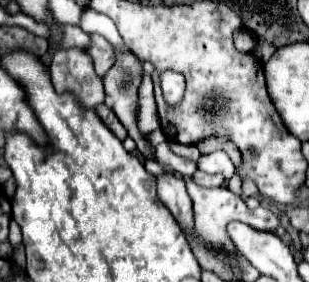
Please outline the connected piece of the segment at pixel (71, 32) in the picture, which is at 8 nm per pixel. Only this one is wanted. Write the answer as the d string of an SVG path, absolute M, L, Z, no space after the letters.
M71 25L63 27L63 41L61 41L63 47L81 47L81 49L85 49L85 47L89 47L89 39L91 39L91 35L81 31L79 27L71 27Z

